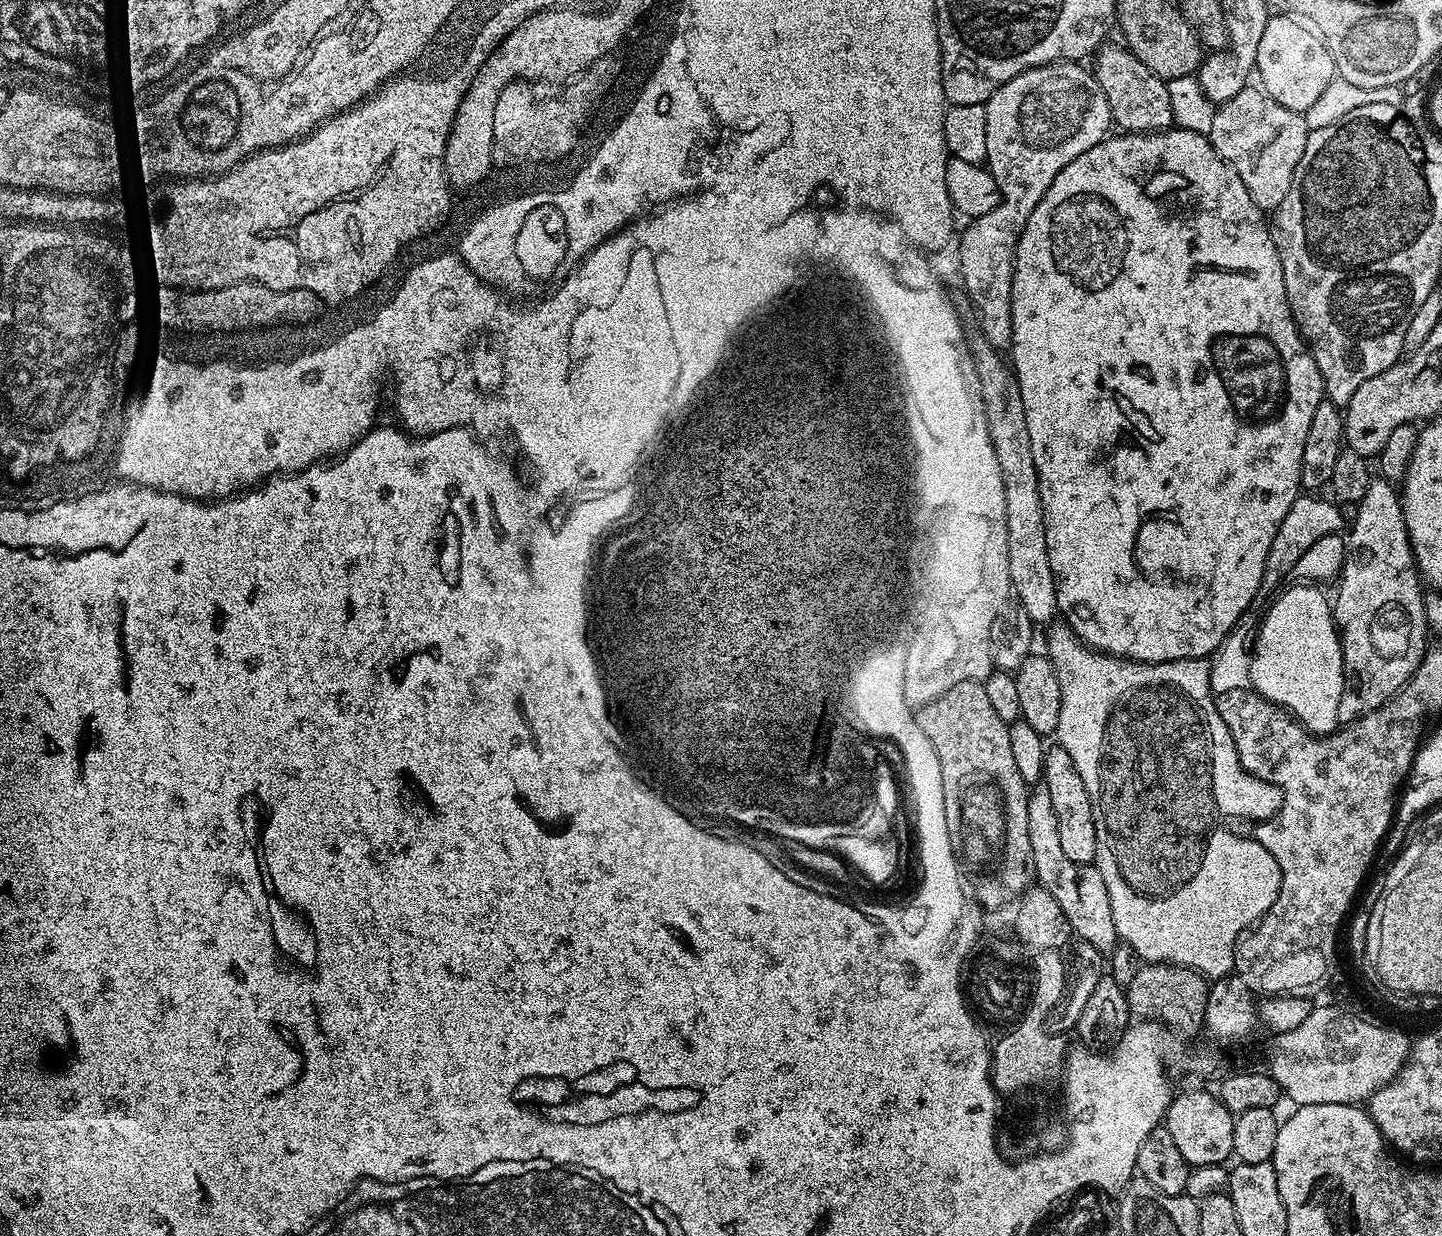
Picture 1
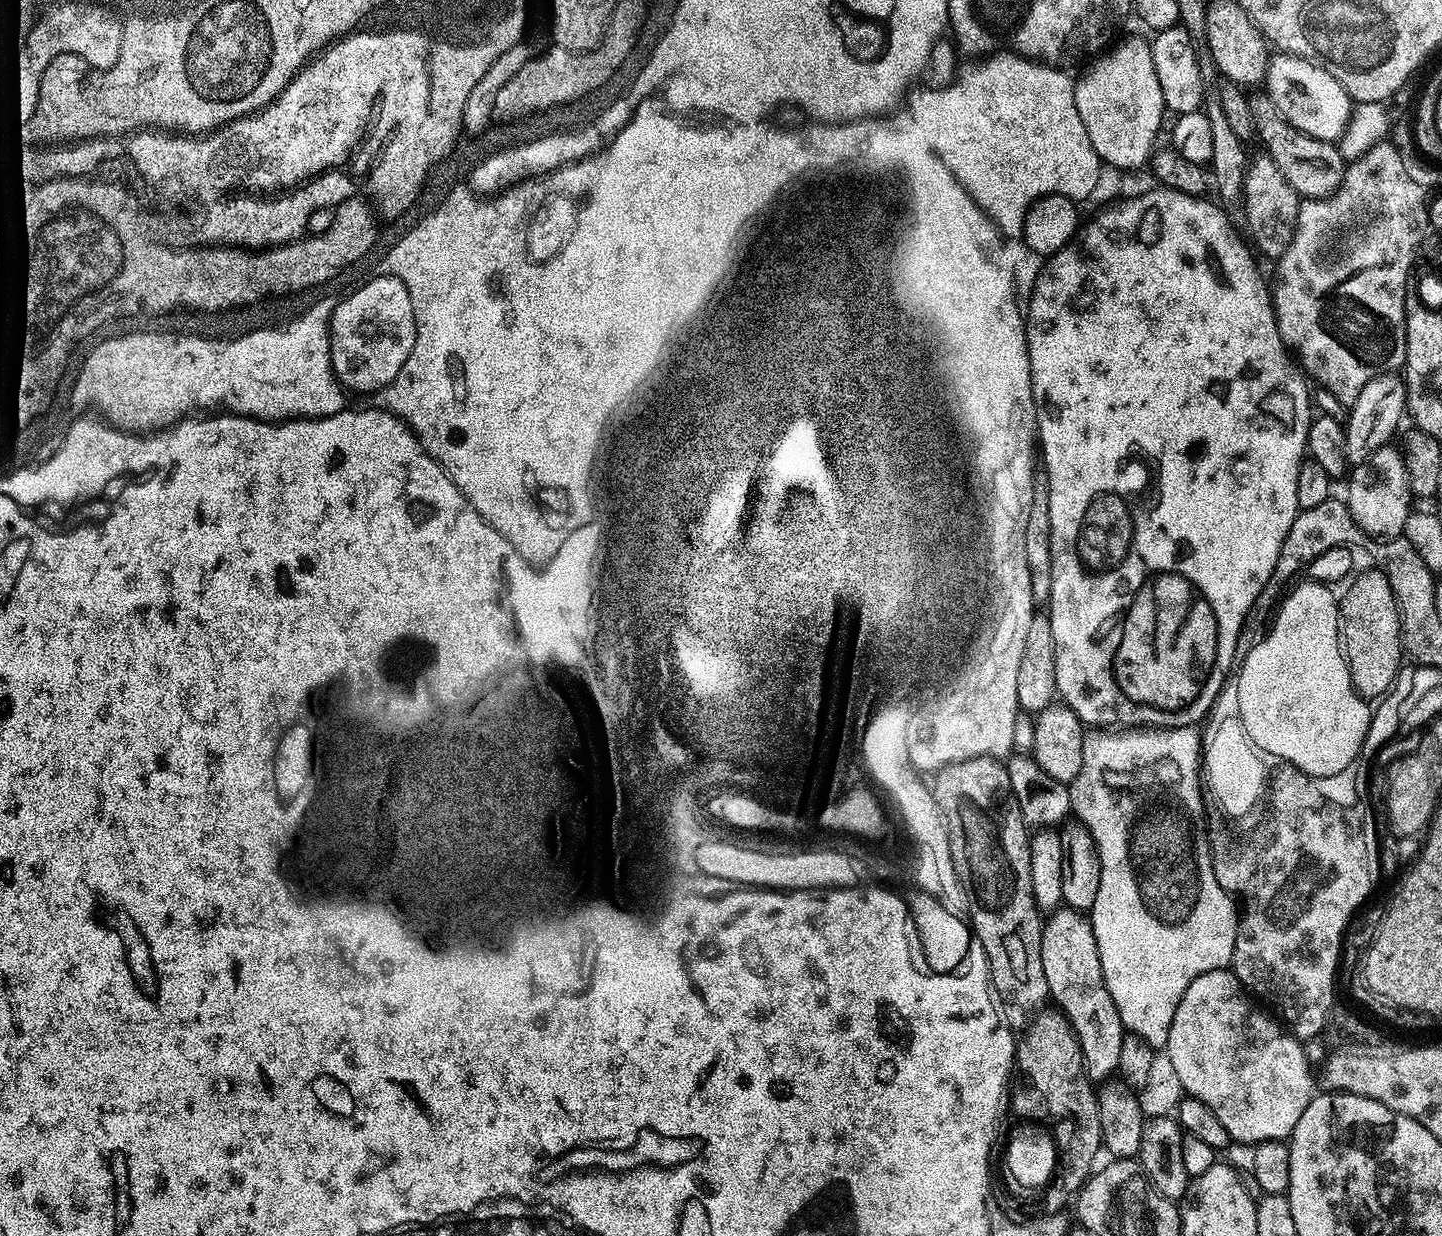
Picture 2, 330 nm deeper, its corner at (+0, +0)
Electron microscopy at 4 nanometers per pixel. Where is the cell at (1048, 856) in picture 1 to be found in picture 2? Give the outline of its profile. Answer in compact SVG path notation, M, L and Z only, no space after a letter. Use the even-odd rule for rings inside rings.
M1061 906L1051 913L1052 916L1043 921L1042 927L1044 933L1042 934L1042 970L1044 971L1044 977L1048 983L1048 995L1054 1001L1056 999L1057 1004L1055 1004L1059 1011L1062 1012L1065 1017L1067 1017L1069 1024L1071 1024L1081 1046L1081 1054L1084 1059L1084 1071L1087 1077L1092 1082L1103 1082L1113 1075L1117 1071L1119 1066L1119 1055L1121 1053L1122 1040L1126 1033L1123 1022L1120 1020L1120 1015L1118 1014L1118 1006L1114 1006L1114 998L1110 998L1110 990L1106 990L1106 982L1104 981L1104 975L1102 974L1102 962L1098 958L1098 946L1096 945L1096 939L1094 938L1094 930L1092 929L1091 919L1083 911L1077 910L1075 908L1070 908L1067 906Z

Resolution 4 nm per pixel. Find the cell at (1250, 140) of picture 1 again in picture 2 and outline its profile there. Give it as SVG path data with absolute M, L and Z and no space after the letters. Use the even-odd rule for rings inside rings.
M1261 154L1256 161L1253 159L1247 165L1242 202L1244 202L1244 216L1248 219L1248 228L1252 231L1251 243L1255 245L1258 252L1260 247L1259 255L1280 257L1292 241L1301 197L1292 189L1282 170L1267 154Z

